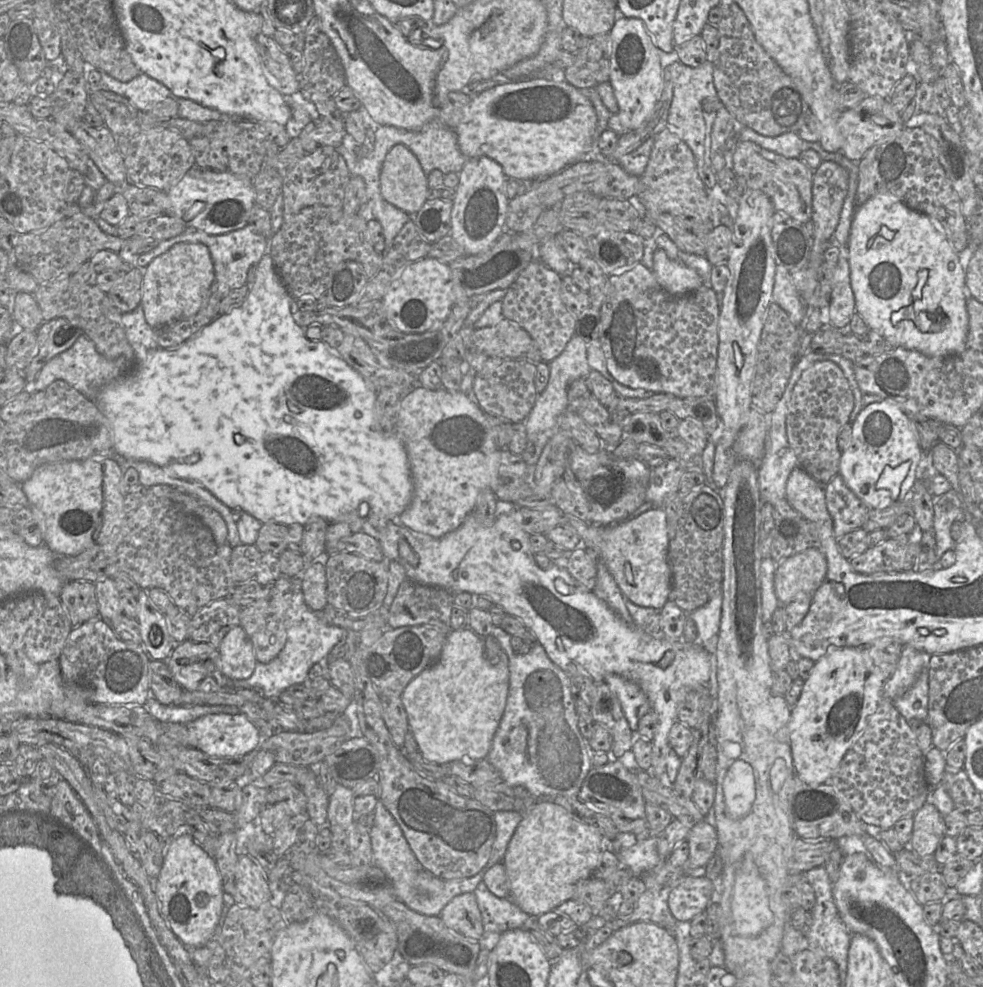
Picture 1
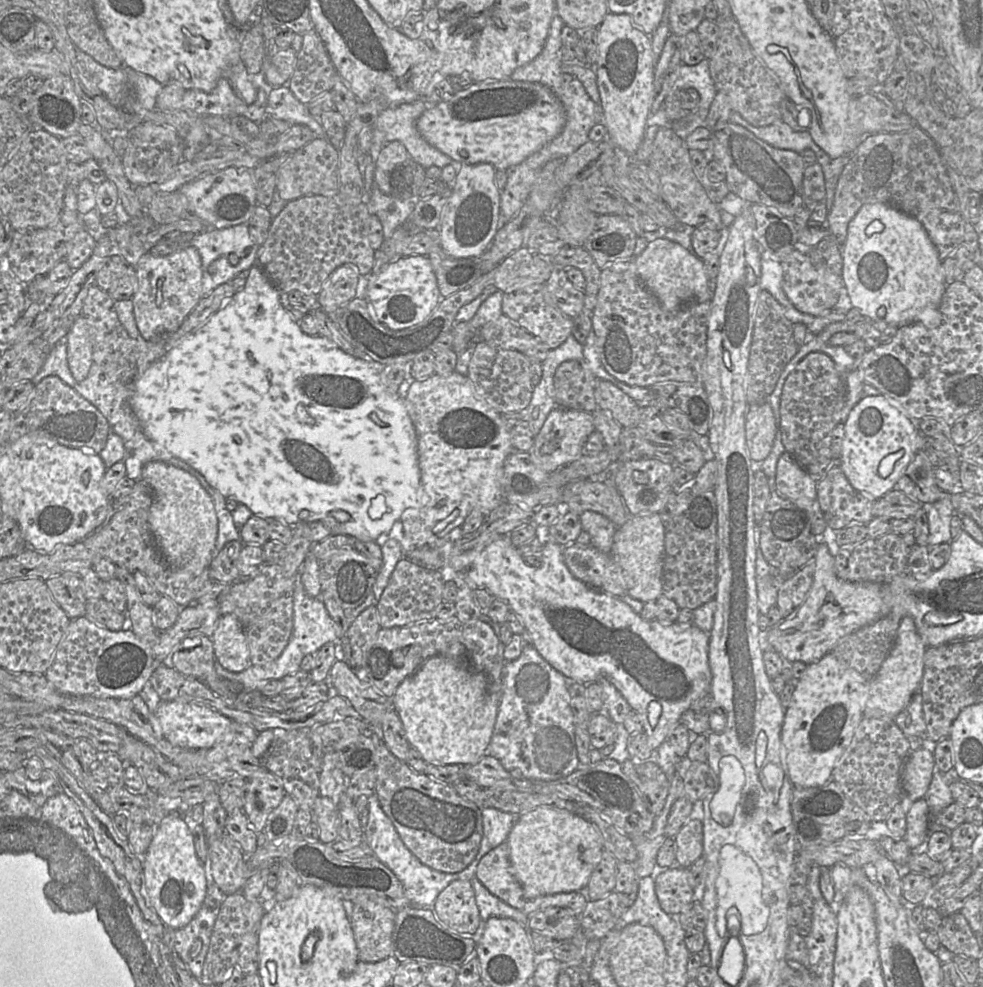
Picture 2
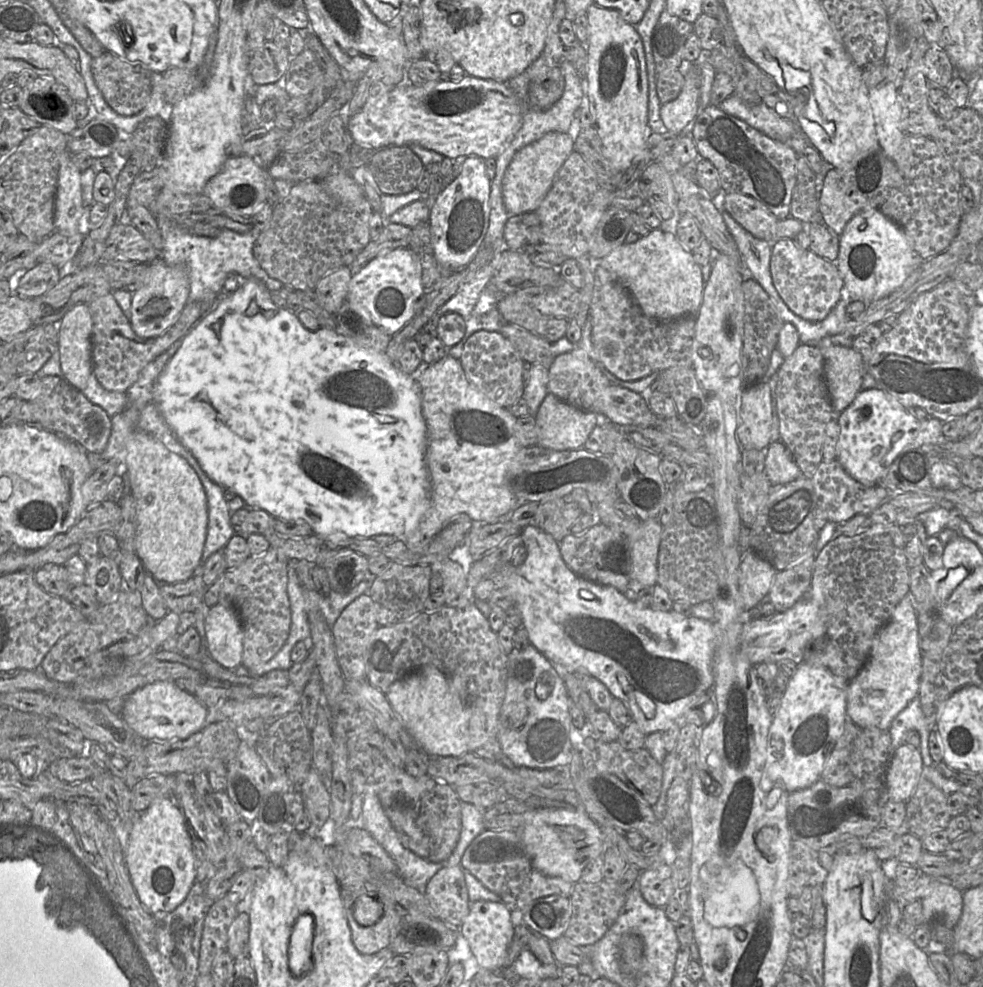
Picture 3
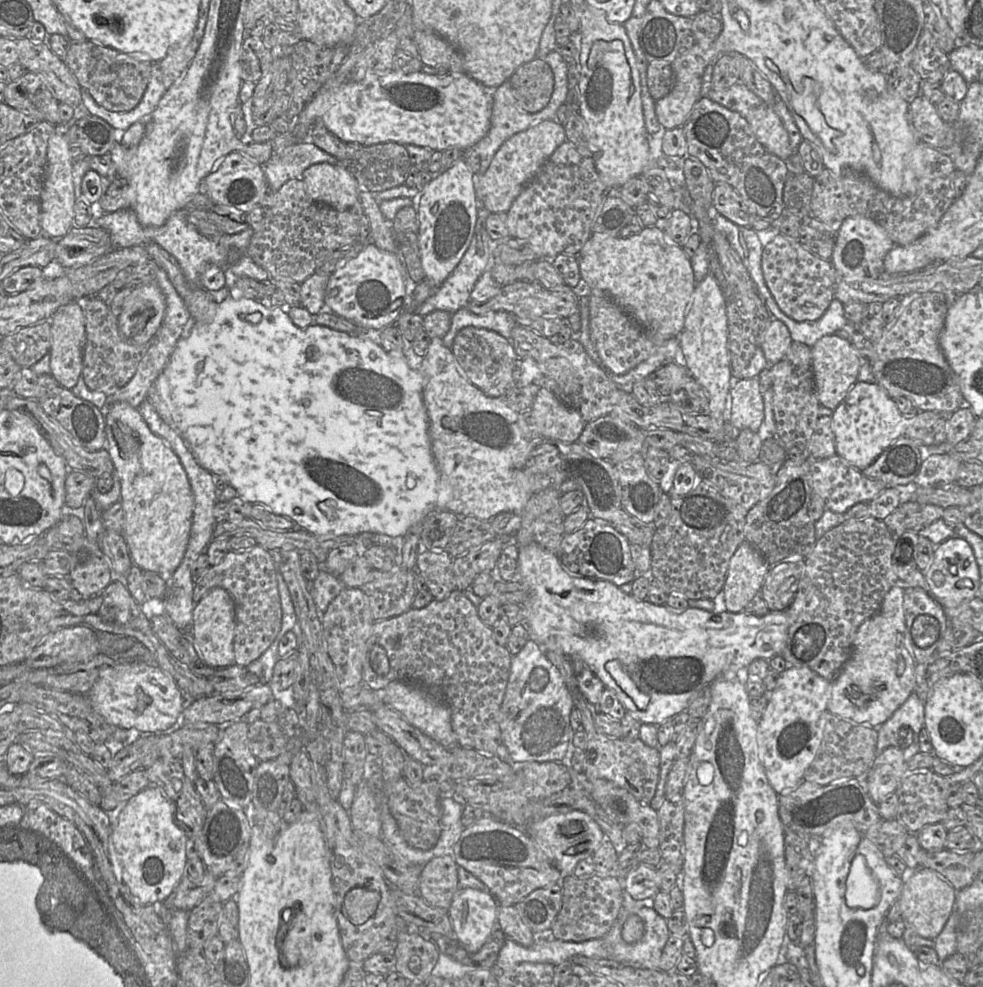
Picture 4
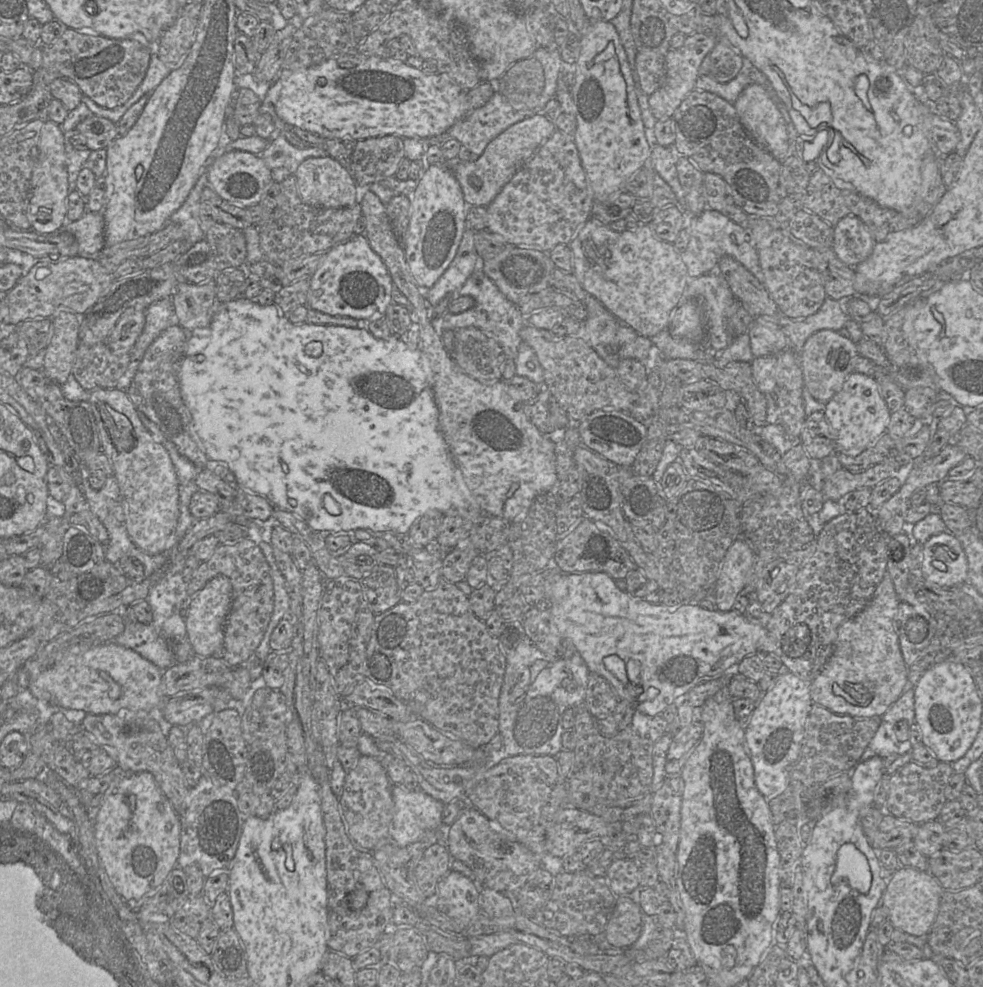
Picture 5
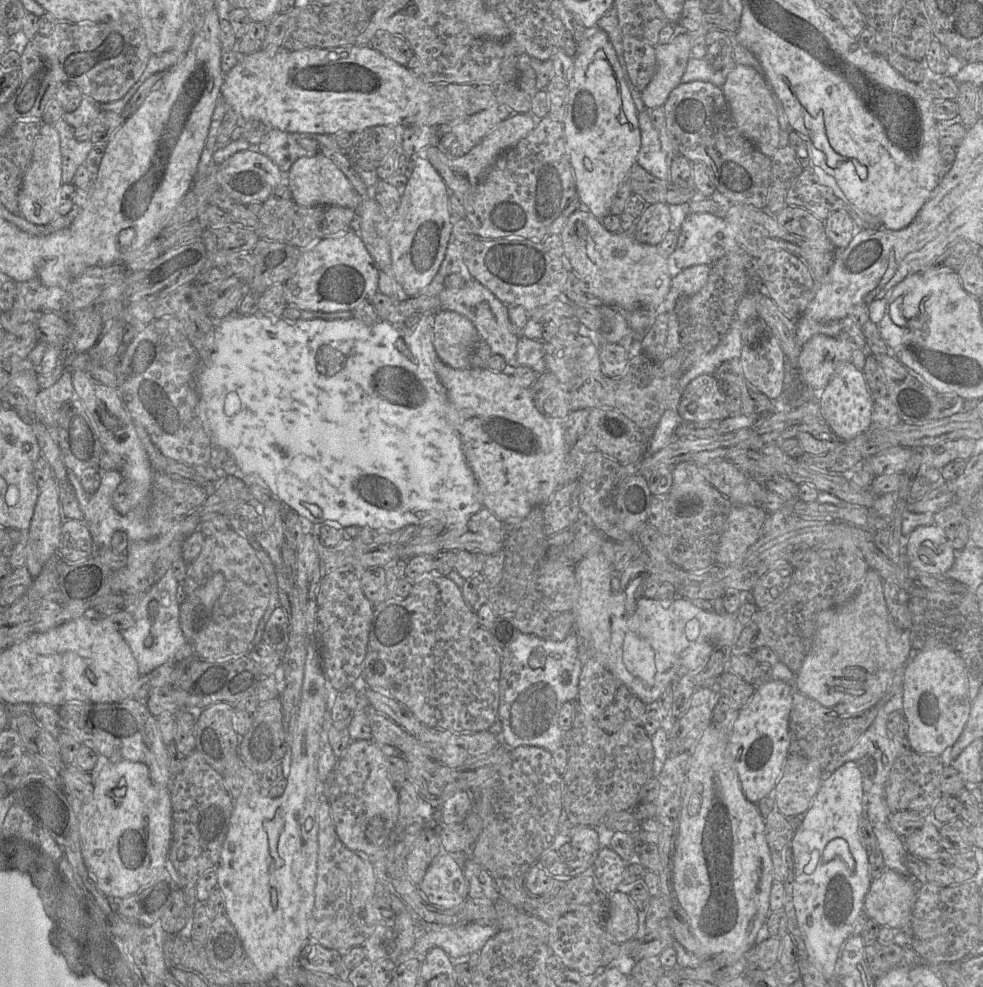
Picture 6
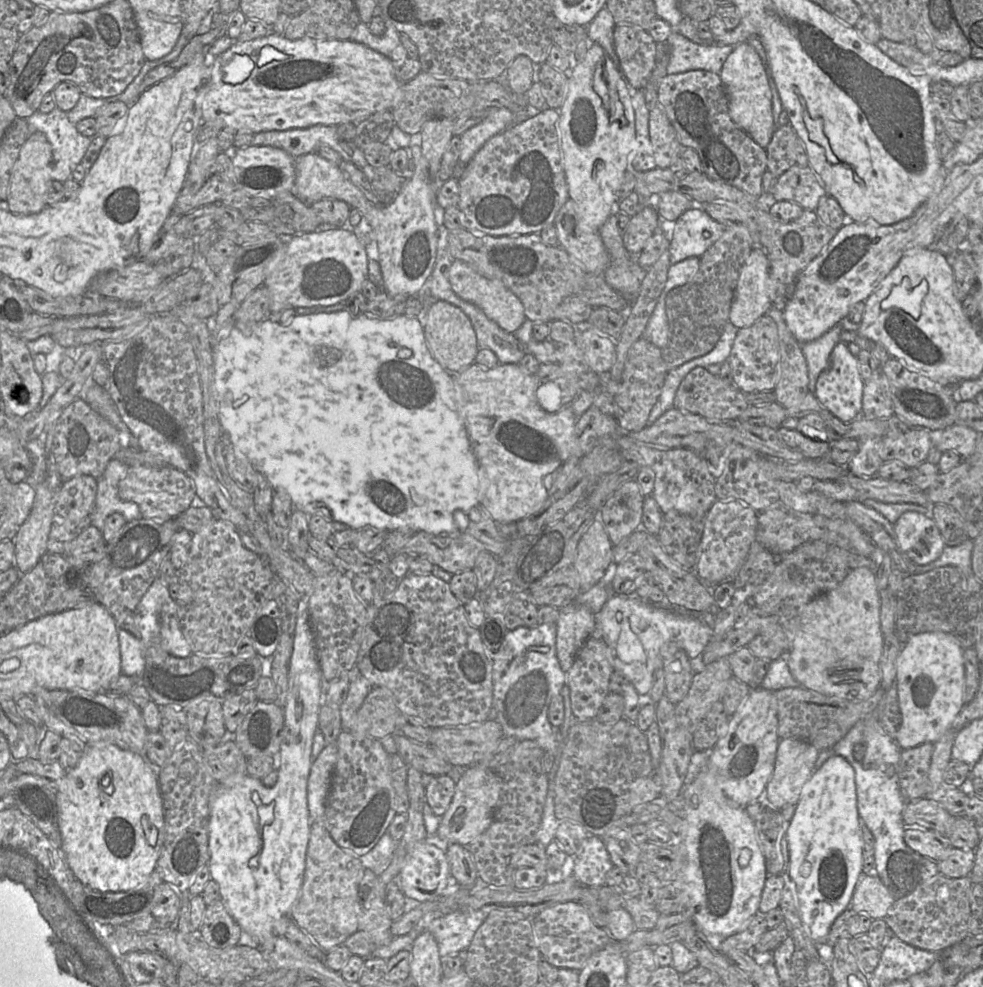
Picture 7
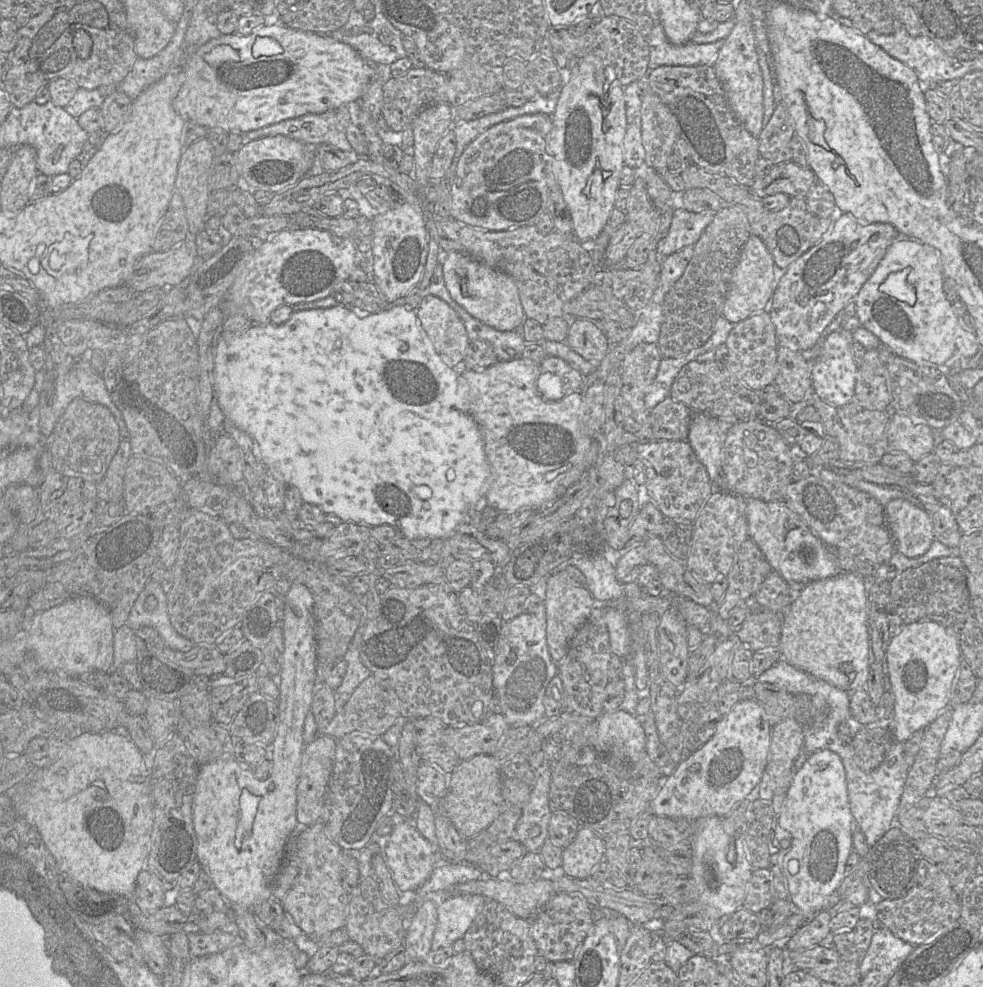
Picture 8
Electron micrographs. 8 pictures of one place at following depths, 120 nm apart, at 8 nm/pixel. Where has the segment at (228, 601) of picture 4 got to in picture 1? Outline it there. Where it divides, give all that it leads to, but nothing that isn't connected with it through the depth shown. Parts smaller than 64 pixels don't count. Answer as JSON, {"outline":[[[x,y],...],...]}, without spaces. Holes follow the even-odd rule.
{"outline":[[[240,626],[231,628],[218,647],[221,671],[232,680],[249,678],[256,667],[253,645]]]}

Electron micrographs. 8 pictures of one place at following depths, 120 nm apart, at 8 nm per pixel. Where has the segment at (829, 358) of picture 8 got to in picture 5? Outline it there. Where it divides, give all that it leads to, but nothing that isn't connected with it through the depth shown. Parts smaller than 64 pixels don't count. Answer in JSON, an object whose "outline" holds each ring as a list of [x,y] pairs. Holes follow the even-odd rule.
{"outline":[[[856,371],[848,376],[841,390],[825,403],[823,413],[836,434],[837,450],[848,455],[857,455],[876,443],[886,433],[891,415],[877,381]]]}

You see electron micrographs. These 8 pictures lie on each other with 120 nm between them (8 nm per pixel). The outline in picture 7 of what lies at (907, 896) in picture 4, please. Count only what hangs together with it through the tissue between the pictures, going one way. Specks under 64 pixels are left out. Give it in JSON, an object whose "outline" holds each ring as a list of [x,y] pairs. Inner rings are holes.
{"outline":[[[862,875],[849,909],[855,913],[864,913],[872,919],[884,919],[895,899],[877,875]]]}

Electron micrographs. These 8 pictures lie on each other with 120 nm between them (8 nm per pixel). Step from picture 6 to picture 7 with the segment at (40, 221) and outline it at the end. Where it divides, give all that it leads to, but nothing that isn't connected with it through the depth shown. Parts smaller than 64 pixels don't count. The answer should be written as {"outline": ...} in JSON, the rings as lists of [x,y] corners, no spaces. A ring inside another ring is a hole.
{"outline":[[[35,131],[25,141],[14,163],[10,178],[10,188],[6,208],[14,214],[34,214],[40,212],[46,204],[48,183],[52,179],[52,147],[42,132]]]}

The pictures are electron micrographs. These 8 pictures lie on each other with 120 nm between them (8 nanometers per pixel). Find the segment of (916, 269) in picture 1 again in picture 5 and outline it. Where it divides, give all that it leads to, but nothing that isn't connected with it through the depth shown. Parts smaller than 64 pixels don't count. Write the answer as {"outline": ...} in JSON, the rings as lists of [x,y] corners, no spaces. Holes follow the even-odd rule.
{"outline":[[[854,215],[844,216],[833,227],[832,250],[845,265],[855,268],[866,260],[876,243],[867,226]]]}

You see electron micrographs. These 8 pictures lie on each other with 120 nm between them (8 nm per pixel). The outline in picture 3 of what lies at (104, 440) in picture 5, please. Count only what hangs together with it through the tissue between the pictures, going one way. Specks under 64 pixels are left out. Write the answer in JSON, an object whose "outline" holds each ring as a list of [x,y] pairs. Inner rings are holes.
{"outline":[[[136,429],[126,443],[126,465],[136,508],[135,554],[158,583],[191,578],[202,565],[208,507],[203,485],[187,461]]]}

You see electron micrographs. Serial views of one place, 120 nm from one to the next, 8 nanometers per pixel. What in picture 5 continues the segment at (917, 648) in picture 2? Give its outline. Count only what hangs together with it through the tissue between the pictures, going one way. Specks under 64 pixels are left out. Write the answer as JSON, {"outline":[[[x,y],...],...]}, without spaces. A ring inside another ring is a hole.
{"outline":[[[886,572],[868,605],[856,616],[839,626],[832,655],[821,672],[810,681],[813,703],[836,714],[849,715],[854,718],[869,718],[881,717],[901,696],[907,683],[909,667],[903,660],[895,630],[895,616],[899,603],[894,585]]]}

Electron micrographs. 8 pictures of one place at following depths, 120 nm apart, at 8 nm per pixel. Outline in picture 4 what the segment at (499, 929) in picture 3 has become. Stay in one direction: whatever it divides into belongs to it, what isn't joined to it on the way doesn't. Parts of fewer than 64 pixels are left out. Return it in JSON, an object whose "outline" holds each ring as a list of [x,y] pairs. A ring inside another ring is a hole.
{"outline":[[[459,888],[448,909],[453,931],[469,953],[479,951],[497,927],[499,904],[486,893],[473,888]]]}

